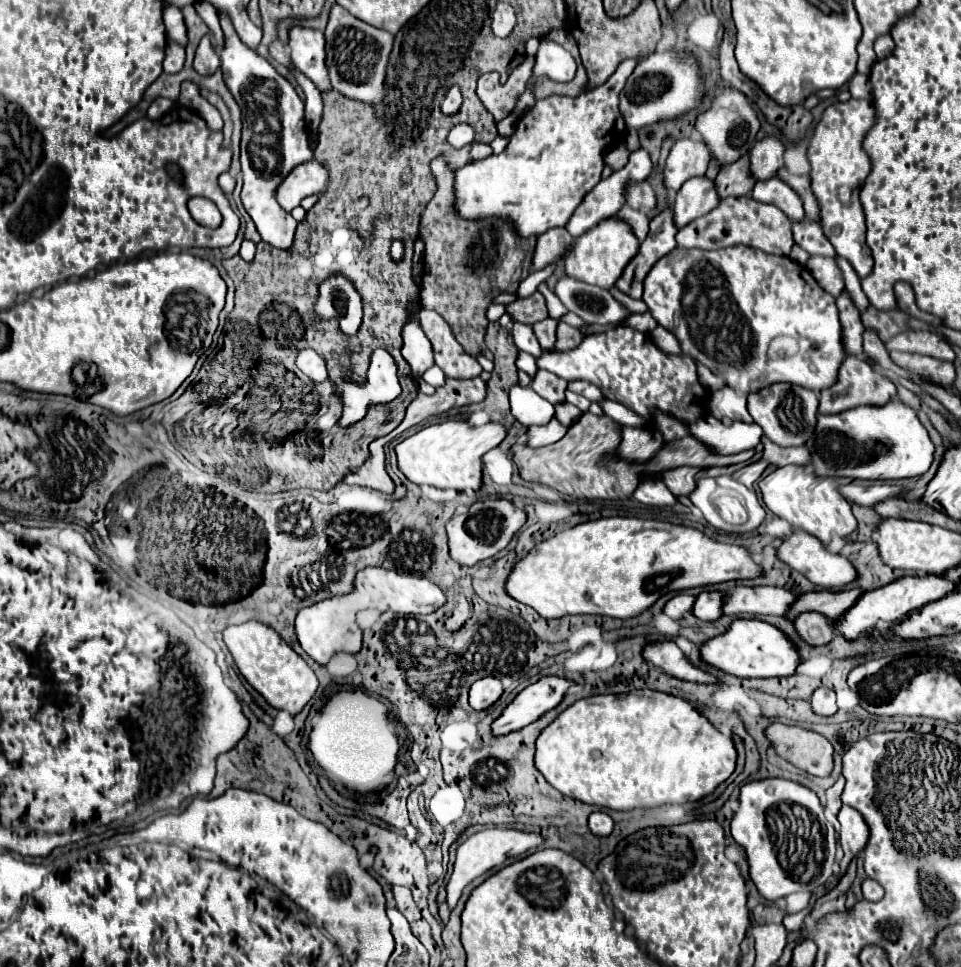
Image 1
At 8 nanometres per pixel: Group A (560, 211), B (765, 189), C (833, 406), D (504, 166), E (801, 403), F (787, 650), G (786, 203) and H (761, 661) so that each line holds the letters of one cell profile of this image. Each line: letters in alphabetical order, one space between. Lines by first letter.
A D
B G
C
E
F H

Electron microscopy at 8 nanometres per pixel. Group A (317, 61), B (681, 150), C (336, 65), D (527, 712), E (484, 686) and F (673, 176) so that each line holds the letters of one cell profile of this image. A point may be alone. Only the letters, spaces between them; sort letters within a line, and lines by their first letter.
A
B F
C
D
E

